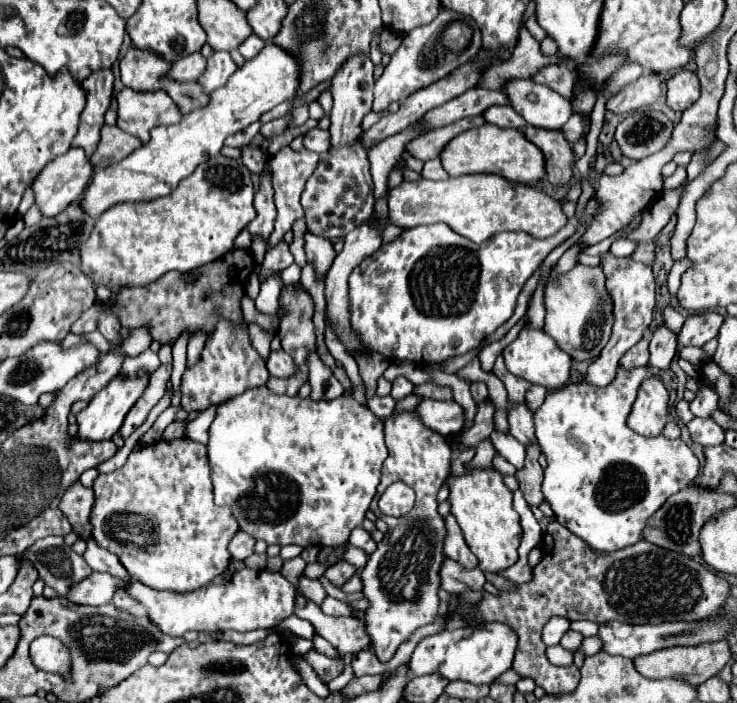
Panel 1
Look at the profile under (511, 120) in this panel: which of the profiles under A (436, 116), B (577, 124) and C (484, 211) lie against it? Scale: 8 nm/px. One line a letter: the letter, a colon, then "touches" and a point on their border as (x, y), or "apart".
A: touches (493, 106)
B: apart
C: apart

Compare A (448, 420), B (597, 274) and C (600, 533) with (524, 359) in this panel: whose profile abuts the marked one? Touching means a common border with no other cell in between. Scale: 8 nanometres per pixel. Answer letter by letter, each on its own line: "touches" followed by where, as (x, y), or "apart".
A: apart
B: touches (557, 344)
C: touches (558, 388)

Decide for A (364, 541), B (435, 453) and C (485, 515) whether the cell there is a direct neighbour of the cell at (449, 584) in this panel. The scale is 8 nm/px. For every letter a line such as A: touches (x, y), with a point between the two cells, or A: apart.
A: apart
B: touches (439, 571)
C: touches (481, 569)

